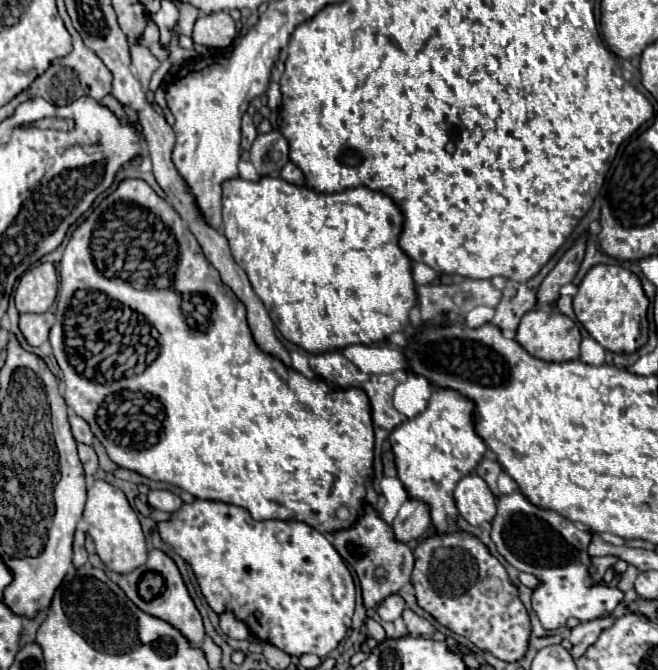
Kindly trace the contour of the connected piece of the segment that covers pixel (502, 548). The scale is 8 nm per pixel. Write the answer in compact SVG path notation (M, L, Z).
M519 490L497 500L497 516L491 522L491 540L497 552L517 570L535 574L541 586L533 592L533 610L547 630L561 628L567 618L595 620L611 612L623 598L623 592L613 586L597 586L589 578L591 558L587 554L589 532L583 532L583 540L573 522L553 510L545 510L527 500Z

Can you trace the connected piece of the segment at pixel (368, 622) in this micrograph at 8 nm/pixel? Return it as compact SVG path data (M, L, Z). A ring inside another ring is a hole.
M365 618L365 626L367 626L367 632L377 640L377 644L385 640L385 630L383 630L381 624L377 624L373 618Z

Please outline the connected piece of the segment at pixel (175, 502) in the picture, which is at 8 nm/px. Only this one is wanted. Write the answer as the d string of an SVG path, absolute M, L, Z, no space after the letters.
M151 490L149 492L149 504L153 506L153 508L159 508L159 510L163 510L163 512L173 512L173 510L177 510L179 506L181 506L181 498L177 496L177 494L173 494L171 490Z

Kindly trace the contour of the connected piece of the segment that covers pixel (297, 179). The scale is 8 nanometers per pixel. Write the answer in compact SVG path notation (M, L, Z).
M287 162L281 170L281 178L283 180L289 180L291 184L297 184L297 186L303 186L305 184L305 178L303 178L303 172L293 164L293 162Z

